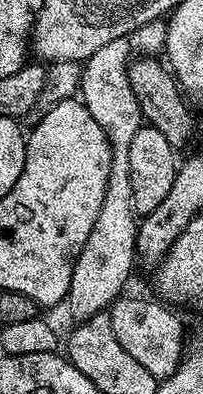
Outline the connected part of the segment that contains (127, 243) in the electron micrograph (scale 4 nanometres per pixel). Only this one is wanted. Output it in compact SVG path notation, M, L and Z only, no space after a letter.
M161 19L151 21L131 33L131 36L107 43L84 62L79 93L86 109L97 120L101 131L110 141L110 173L100 214L82 245L81 253L74 261L73 277L66 298L63 303L50 306L43 317L48 328L61 339L66 339L77 326L87 322L93 315L108 310L122 296L133 263L136 264L139 221L133 207L129 152L130 144L137 131L142 128L144 120L140 103L133 95L132 85L127 78L127 67L133 59L131 48L139 55L155 55L164 50L166 42L166 22Z

